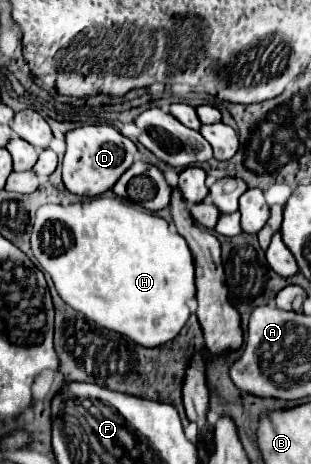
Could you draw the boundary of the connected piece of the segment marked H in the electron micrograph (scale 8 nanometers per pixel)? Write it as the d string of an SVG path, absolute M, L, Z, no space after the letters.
M98 197L92 201L84 201L84 203L72 203L72 205L42 205L36 211L34 223L32 223L32 233L30 233L30 247L34 257L40 261L42 269L46 269L56 285L58 295L76 311L80 311L82 315L86 315L88 319L96 321L100 327L106 327L110 331L122 333L128 339L132 339L138 345L144 347L158 347L170 339L174 339L180 329L184 327L184 323L190 317L190 309L188 309L188 301L194 297L196 287L194 287L194 263L190 263L190 249L186 245L186 241L176 233L176 229L170 227L168 221L164 221L158 215L148 213L146 209L142 209L140 205L126 205L118 199L110 199L110 197Z

